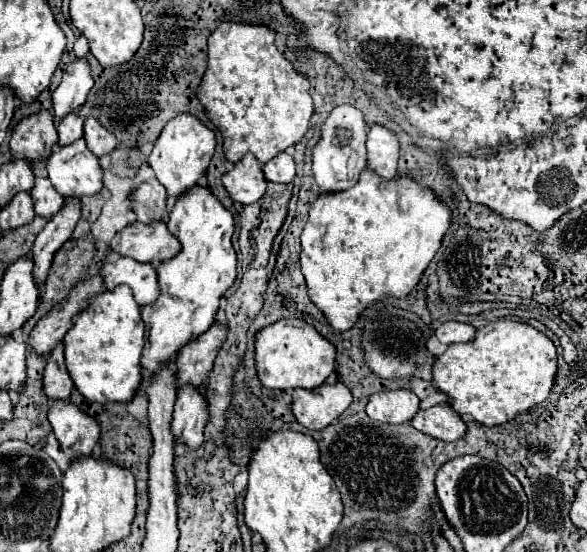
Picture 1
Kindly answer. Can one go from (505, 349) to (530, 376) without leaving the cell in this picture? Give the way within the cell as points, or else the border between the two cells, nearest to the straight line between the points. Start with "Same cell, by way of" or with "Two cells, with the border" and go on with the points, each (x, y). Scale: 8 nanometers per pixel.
Same cell, by way of (521, 360)

